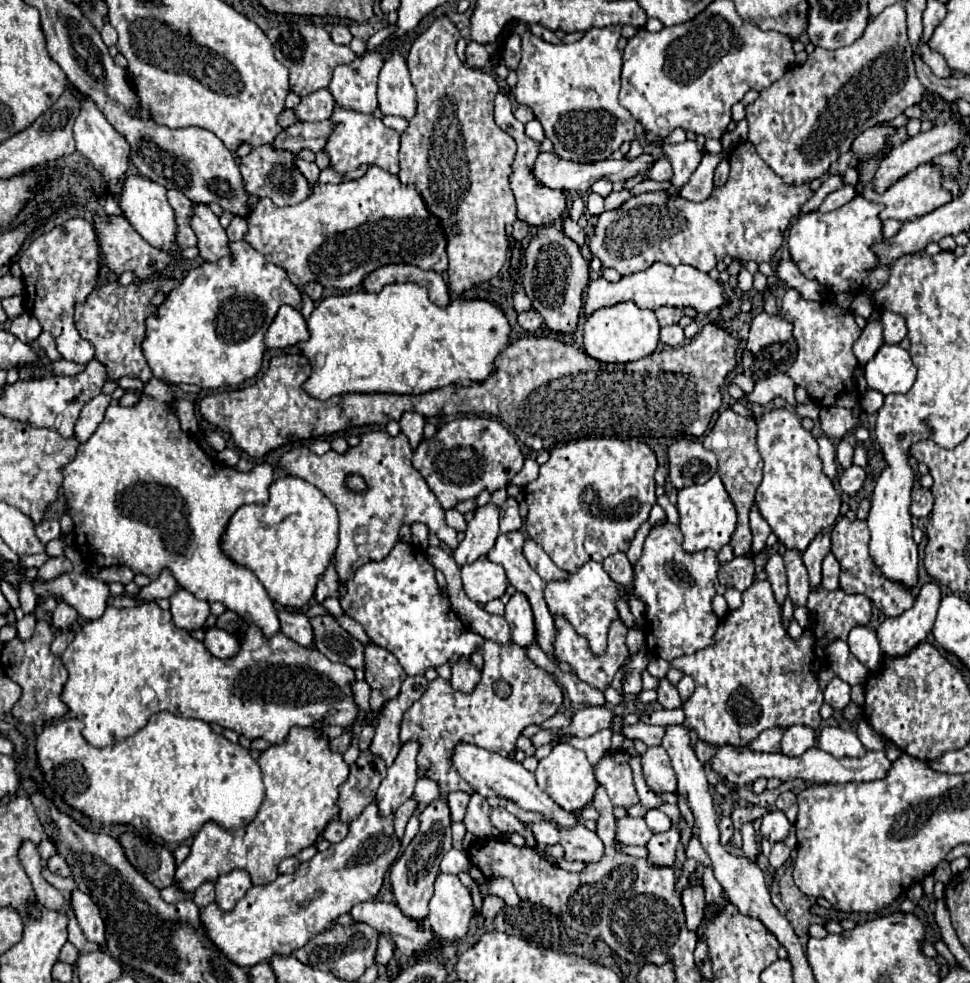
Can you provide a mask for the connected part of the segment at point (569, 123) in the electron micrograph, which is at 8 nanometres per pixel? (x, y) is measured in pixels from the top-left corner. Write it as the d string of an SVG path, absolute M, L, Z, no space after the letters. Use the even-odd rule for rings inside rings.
M620 26L606 28L590 28L578 42L574 44L550 44L542 38L536 38L532 32L522 36L522 60L518 66L518 84L514 88L518 104L526 104L534 110L534 118L544 126L546 138L554 144L554 154L566 160L604 160L610 158L612 152L620 148L622 142L634 140L634 116L620 106L620 68L622 68L622 52L618 48Z

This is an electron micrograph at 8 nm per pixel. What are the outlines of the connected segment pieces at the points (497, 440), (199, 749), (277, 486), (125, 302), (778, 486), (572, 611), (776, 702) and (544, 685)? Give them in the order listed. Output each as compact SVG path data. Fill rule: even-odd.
M464 416L444 424L430 440L422 438L414 452L412 464L420 470L442 508L450 510L462 500L476 498L484 488L490 492L504 488L516 476L516 472L520 472L524 456L514 434L498 420Z
M156 712L150 722L120 744L94 748L82 736L84 724L76 718L54 720L36 740L40 768L46 782L64 796L64 800L90 816L96 824L130 824L136 830L148 830L166 842L186 842L206 822L216 822L226 832L250 824L264 800L264 782L258 762L246 748L226 740L202 720L184 720L170 712Z
M284 476L276 482L272 482L270 486L270 500L264 506L242 506L238 508L224 534L220 540L220 548L222 552L236 564L252 570L256 574L256 578L262 582L262 586L266 588L268 596L280 604L280 606L290 606L290 608L302 608L306 606L316 590L316 584L320 580L320 576L326 572L334 550L338 544L338 514L336 508L332 506L332 502L310 482L300 480L300 478L292 478L292 476Z
M154 276L148 280L136 280L128 286L120 286L118 282L108 282L108 284L102 284L98 290L94 290L84 306L78 306L78 310L82 310L82 316L80 316L82 324L78 326L78 330L82 338L94 344L96 358L108 368L108 374L112 380L120 376L138 378L142 372L144 372L142 382L148 382L152 378L152 372L140 348L146 336L146 318L158 310L152 304L152 298L158 292L168 296L178 284L180 282L176 278L162 278L162 276Z
M774 408L770 412L764 412L756 418L756 426L758 450L764 460L764 478L756 492L756 504L760 508L760 514L770 524L772 532L786 544L786 548L800 548L800 552L804 552L816 534L820 534L824 528L830 528L836 522L840 514L840 494L836 494L834 484L822 472L822 460L818 458L816 438L802 428L800 418L792 410Z
M586 562L576 574L570 574L568 580L550 580L544 590L548 608L554 616L564 616L572 628L590 642L590 650L594 656L602 656L606 652L608 628L614 620L618 620L616 600L620 598L618 584L604 572L602 562Z
M756 580L748 590L742 592L742 606L732 610L724 620L720 620L716 628L716 642L704 650L698 650L690 656L680 656L672 660L672 666L692 676L696 682L696 690L688 702L684 702L688 730L696 730L700 740L708 740L710 744L730 744L730 746L746 746L748 740L754 740L766 728L790 728L794 724L804 724L810 728L820 726L820 706L824 704L818 672L826 664L826 648L834 640L846 640L848 632L856 626L866 626L872 616L872 602L864 594L846 594L844 590L826 590L822 586L810 590L808 596L808 612L810 624L804 628L802 636L794 640L784 624L782 610L774 598L772 586L768 580Z
M486 640L482 646L482 654L482 680L472 694L456 692L450 682L436 678L428 684L424 696L416 700L416 704L412 704L412 708L402 720L400 746L412 740L420 744L416 756L418 776L434 780L444 796L456 790L472 794L472 788L468 788L468 784L460 780L460 774L448 764L448 756L452 756L452 744L464 740L468 744L488 748L490 752L508 756L514 750L520 732L530 724L542 724L544 720L552 718L564 700L558 682L544 668L536 666L518 644L502 646L492 640ZM498 680L506 680L510 684L512 692L508 698L500 698L494 692L494 682Z

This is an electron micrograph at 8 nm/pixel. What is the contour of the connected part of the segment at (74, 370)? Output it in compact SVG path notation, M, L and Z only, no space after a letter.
M60 360L60 362L54 362L54 372L60 374L60 376L76 376L76 374L84 372L84 366L76 364L76 362Z

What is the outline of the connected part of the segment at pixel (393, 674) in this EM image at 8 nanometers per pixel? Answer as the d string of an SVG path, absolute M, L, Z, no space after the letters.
M368 644L364 654L366 654L366 682L370 684L370 688L380 690L386 700L394 700L400 692L400 684L404 682L406 672L388 650L376 644Z

